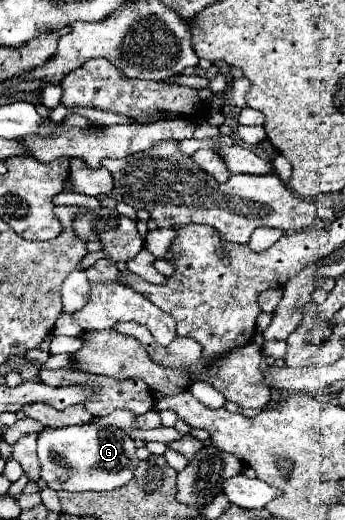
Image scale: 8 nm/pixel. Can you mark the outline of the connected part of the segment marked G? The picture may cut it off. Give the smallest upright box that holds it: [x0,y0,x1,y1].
[38,422,138,490]

